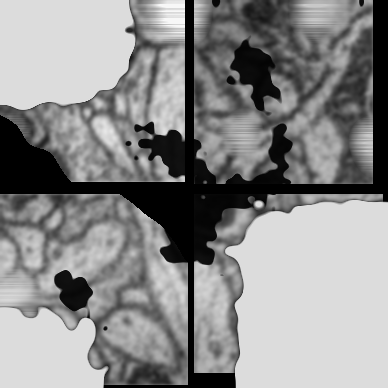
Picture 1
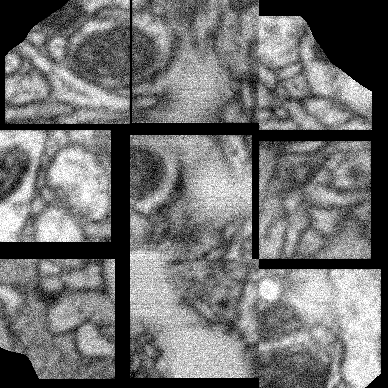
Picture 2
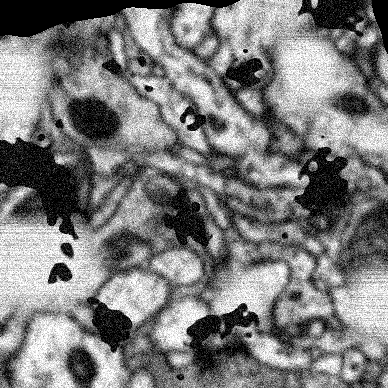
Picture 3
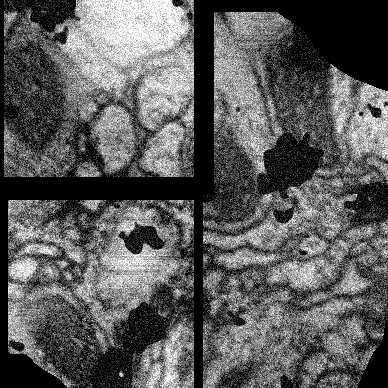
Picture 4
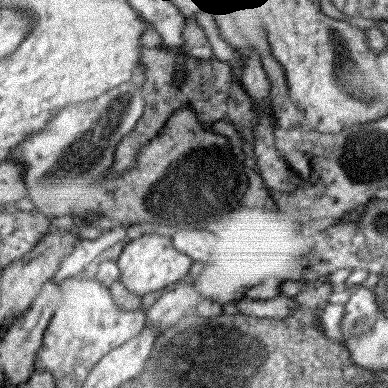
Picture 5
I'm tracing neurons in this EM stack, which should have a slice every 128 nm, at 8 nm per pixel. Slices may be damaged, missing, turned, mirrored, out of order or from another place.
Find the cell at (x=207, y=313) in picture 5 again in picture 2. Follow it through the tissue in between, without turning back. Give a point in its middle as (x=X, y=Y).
(x=48, y=270)

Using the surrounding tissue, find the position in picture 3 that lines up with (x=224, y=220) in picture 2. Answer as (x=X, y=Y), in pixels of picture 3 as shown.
(x=209, y=200)

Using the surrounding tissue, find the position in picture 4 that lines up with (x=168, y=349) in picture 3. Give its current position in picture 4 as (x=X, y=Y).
(x=98, y=92)

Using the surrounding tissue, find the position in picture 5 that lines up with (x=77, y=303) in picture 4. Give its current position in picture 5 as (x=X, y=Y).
(x=376, y=278)

